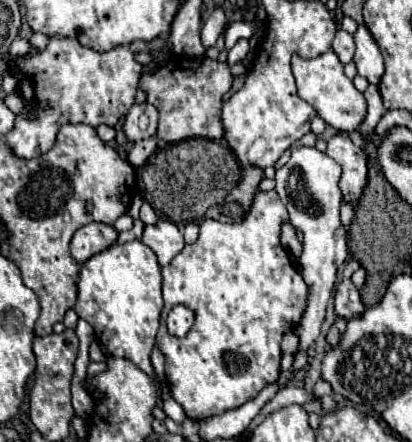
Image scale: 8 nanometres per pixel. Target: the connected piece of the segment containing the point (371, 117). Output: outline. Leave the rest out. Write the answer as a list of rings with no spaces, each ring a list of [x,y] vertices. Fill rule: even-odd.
[[[372,85],[370,103],[368,103],[368,115],[366,115],[366,119],[364,119],[364,123],[360,125],[358,131],[360,131],[360,133],[370,133],[370,131],[378,125],[378,121],[384,117],[386,111],[388,111],[388,109],[383,105],[379,89]]]

